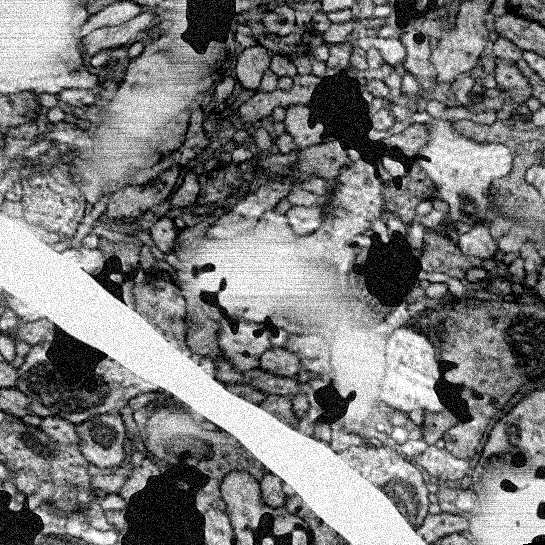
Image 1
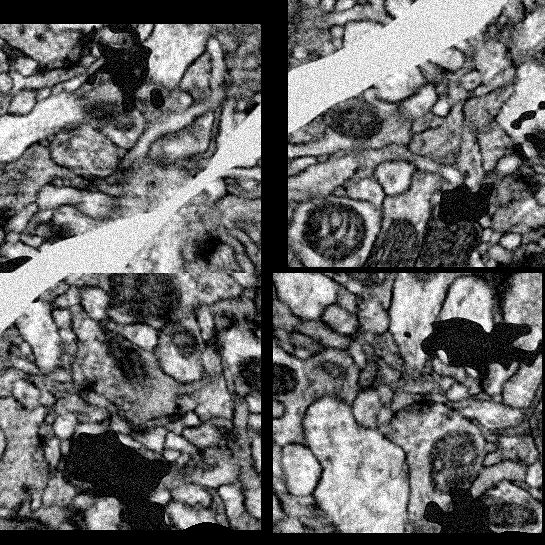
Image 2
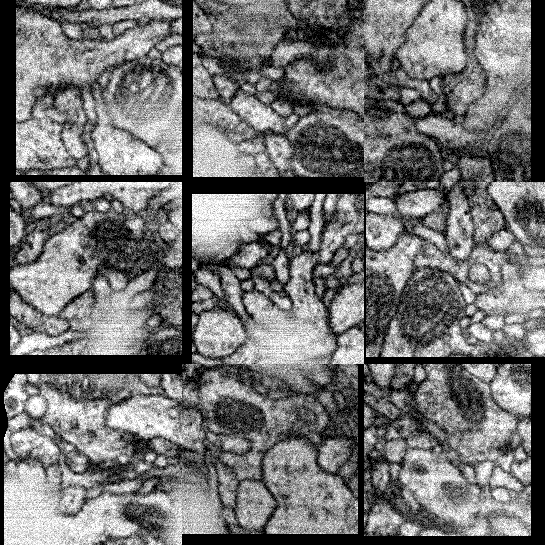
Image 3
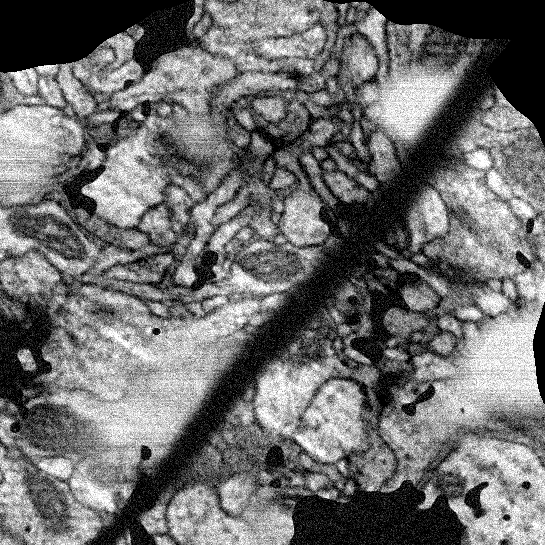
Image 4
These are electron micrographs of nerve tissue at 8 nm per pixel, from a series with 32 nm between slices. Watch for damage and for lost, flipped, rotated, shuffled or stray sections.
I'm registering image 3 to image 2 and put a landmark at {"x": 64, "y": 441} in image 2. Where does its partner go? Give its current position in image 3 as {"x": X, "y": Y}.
{"x": 394, "y": 467}

